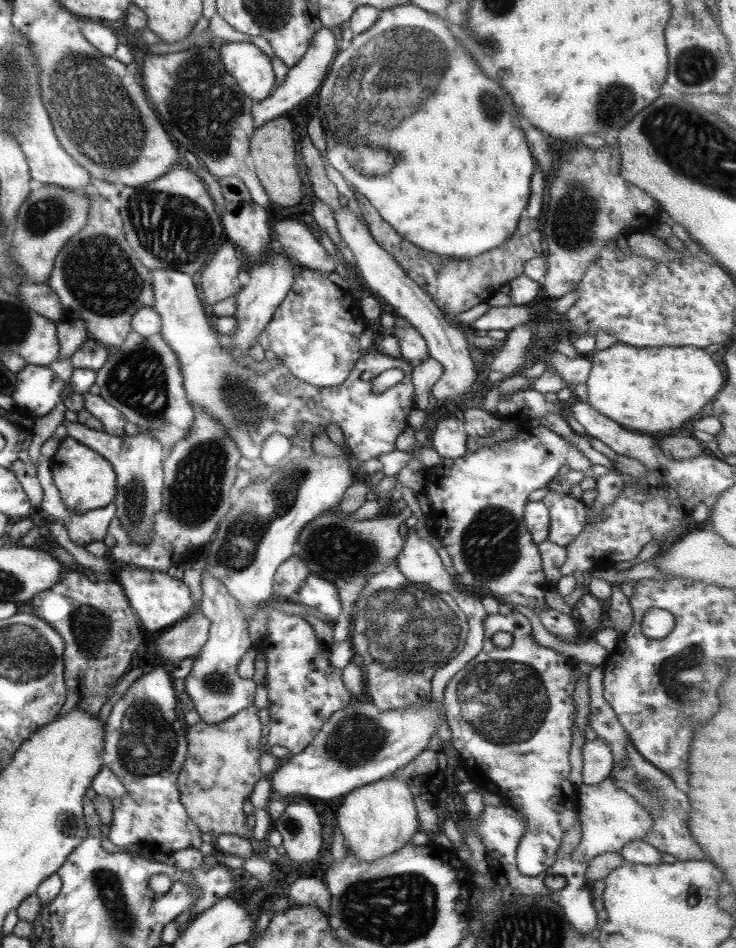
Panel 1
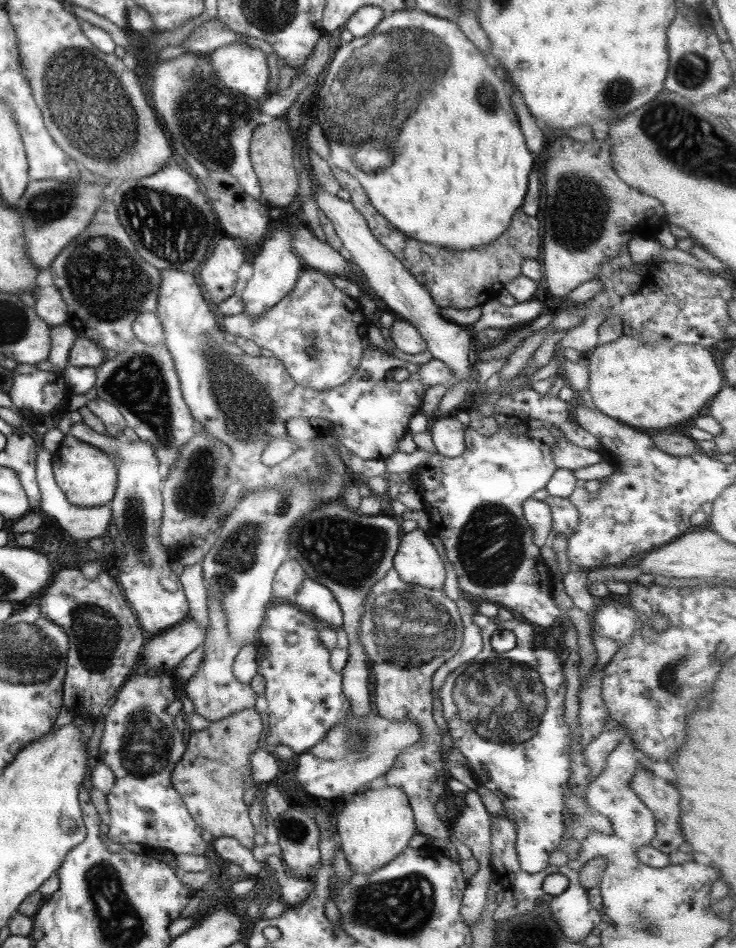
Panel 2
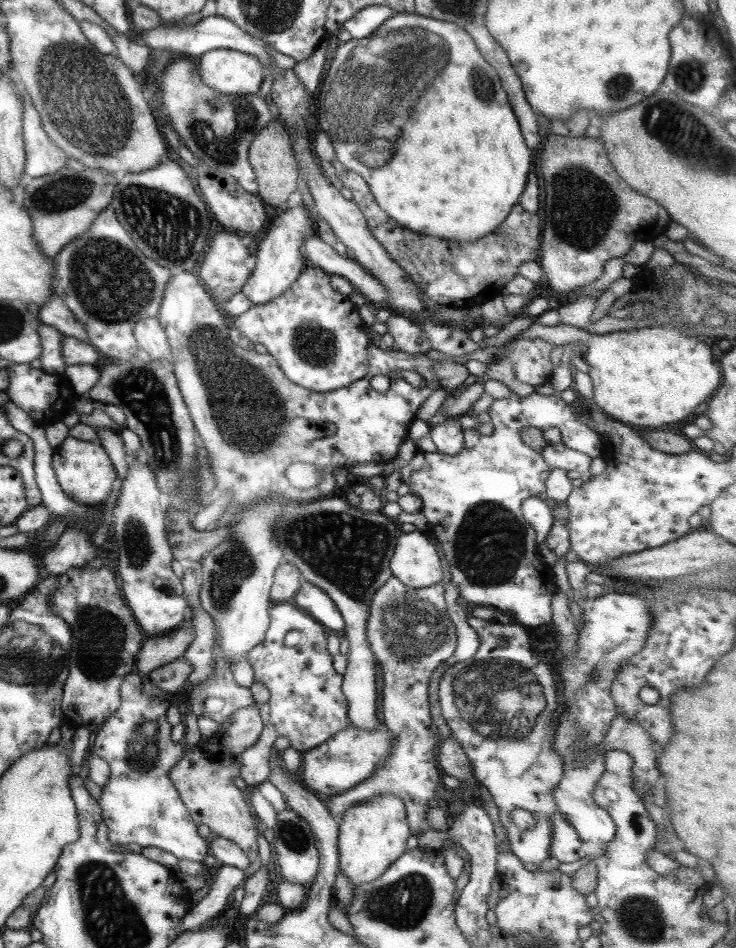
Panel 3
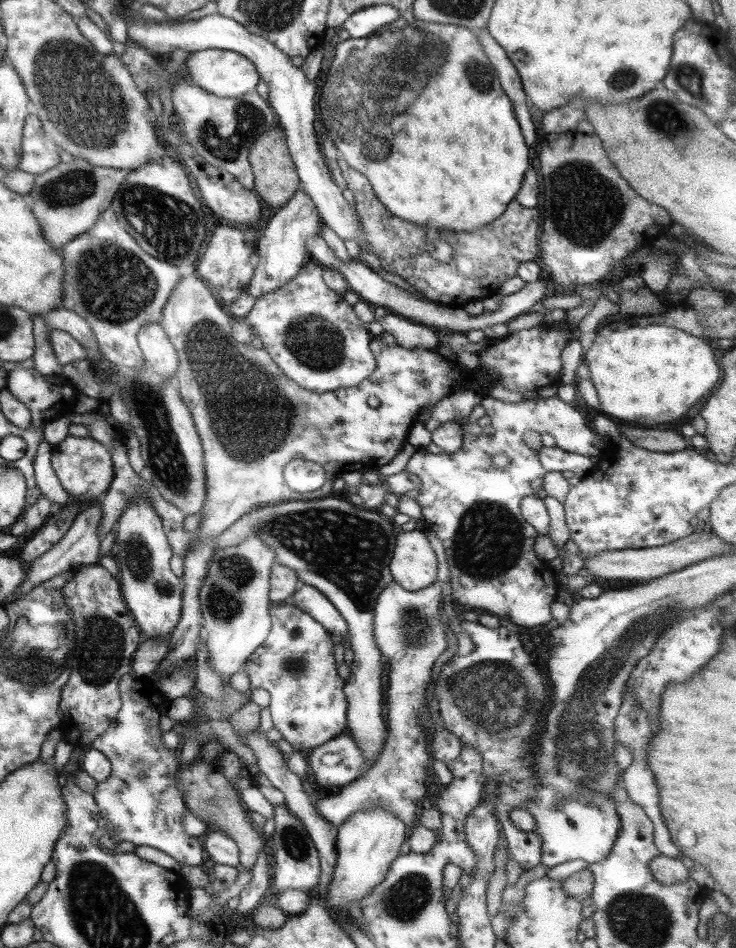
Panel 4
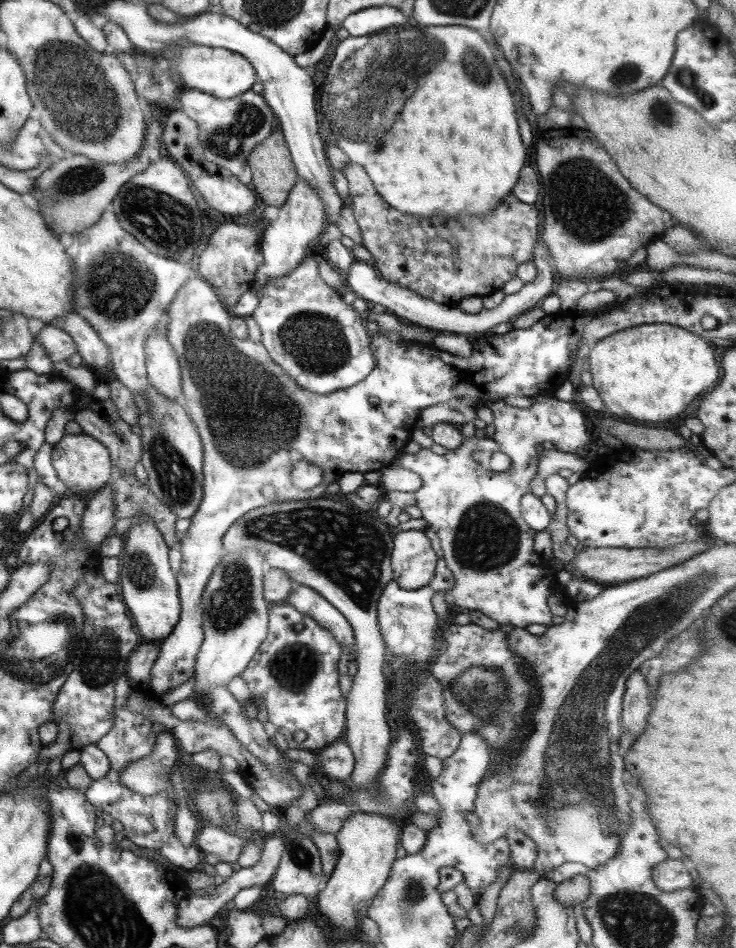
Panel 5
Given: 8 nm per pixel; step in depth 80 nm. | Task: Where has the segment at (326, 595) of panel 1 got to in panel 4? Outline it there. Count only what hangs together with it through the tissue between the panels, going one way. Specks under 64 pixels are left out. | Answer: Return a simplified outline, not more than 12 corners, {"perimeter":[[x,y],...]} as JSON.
{"perimeter":[[299,583],[293,606],[311,616],[333,642],[347,626],[323,594]]}

